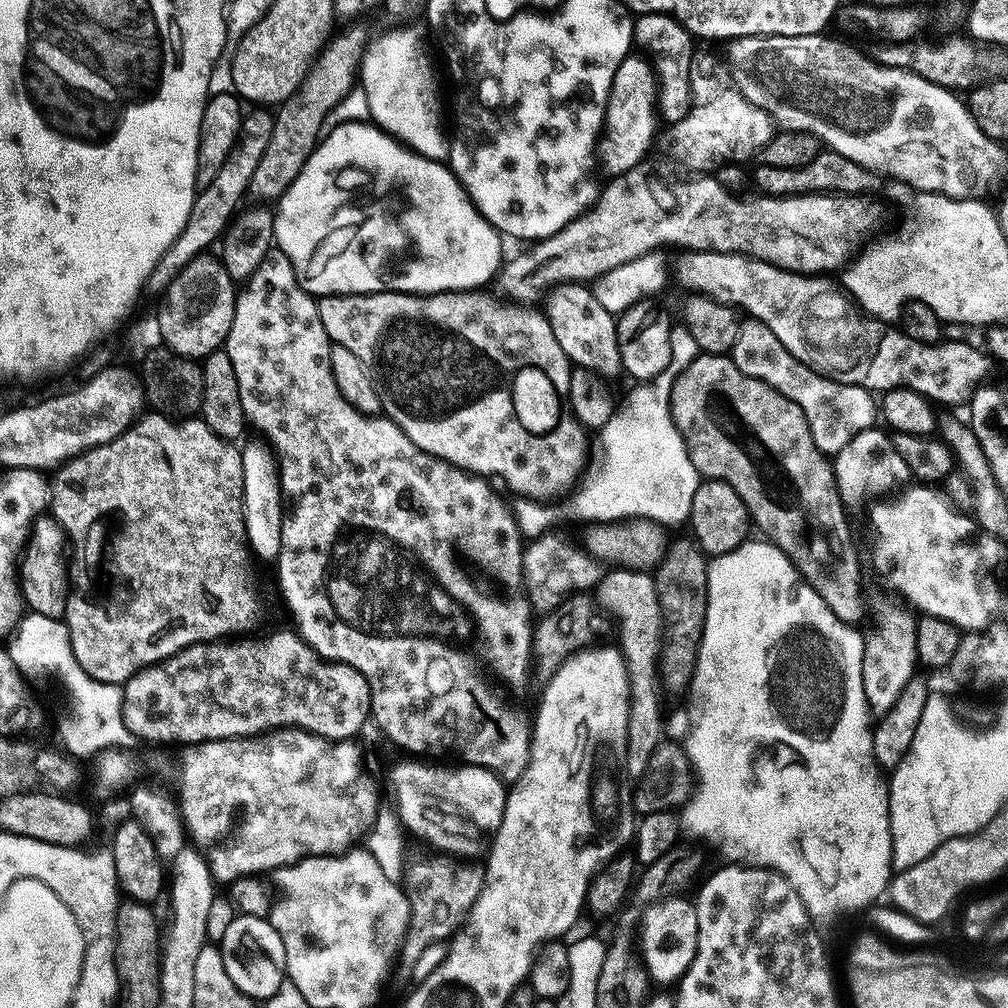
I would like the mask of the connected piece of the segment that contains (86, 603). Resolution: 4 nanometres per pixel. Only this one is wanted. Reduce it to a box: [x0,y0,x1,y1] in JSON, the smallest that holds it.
[50,414,260,686]

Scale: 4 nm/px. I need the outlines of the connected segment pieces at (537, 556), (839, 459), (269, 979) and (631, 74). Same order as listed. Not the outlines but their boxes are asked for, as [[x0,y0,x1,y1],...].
[[524,534,606,614],[834,426,913,502],[218,914,287,1002],[598,54,658,178]]

